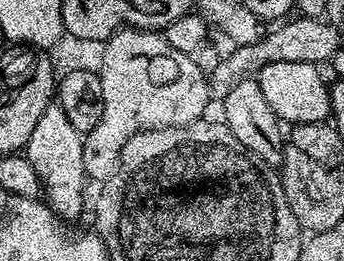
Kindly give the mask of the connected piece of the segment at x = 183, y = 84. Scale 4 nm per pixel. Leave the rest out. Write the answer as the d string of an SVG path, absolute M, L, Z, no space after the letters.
M117 29L101 46L102 66L96 72L103 92L103 114L99 122L84 134L84 171L91 182L106 183L115 176L116 163L121 162L122 148L132 135L143 129L175 129L181 125L193 125L203 116L202 113L212 104L210 82L197 66L189 53L176 51L169 46L161 32L149 29Z

